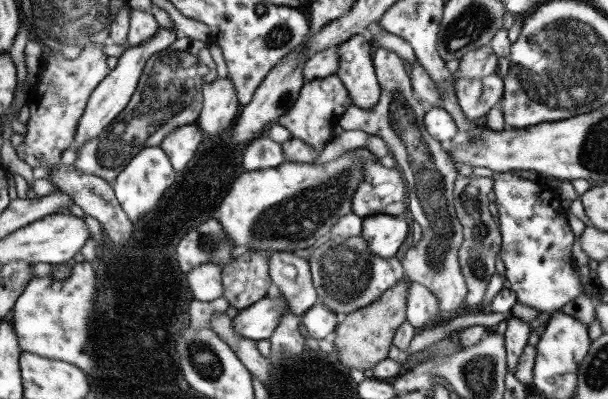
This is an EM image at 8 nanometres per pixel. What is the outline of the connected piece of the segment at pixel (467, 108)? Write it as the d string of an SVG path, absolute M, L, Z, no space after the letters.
M497 73L480 80L457 79L453 87L464 119L479 124L489 110L500 102L503 93L502 78Z

